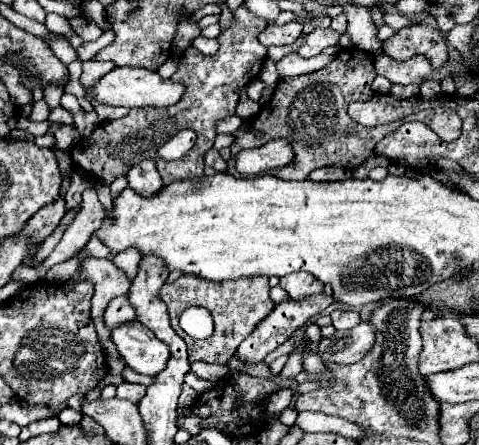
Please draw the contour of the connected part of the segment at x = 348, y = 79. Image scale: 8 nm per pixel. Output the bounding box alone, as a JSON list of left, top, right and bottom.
[228,48,396,180]

